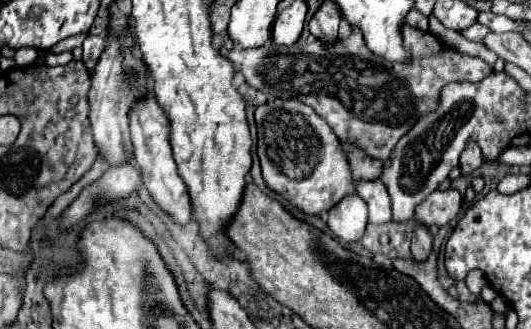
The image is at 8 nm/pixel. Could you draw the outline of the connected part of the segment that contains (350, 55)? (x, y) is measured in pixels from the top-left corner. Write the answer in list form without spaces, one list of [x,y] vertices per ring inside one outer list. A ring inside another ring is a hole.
[[[403,28],[405,48],[411,50],[411,64],[387,62],[373,56],[359,32],[351,32],[347,42],[337,40],[333,46],[311,42],[307,46],[277,46],[267,42],[259,48],[233,46],[225,58],[245,76],[247,84],[275,98],[297,98],[309,104],[341,138],[357,142],[369,156],[387,160],[393,146],[405,136],[419,116],[439,108],[441,90],[451,82],[478,82],[489,74],[481,58],[457,52],[451,46],[441,46],[433,34],[417,28]]]

